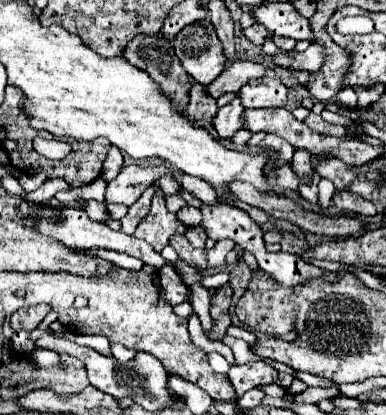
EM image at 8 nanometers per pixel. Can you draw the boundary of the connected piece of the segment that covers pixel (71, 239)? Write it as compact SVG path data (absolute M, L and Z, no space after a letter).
M65 207L65 209L61 209L61 213L63 213L61 215L61 221L63 221L61 225L51 223L47 219L41 219L41 221L31 219L31 223L35 223L41 233L45 233L49 237L55 237L55 239L59 239L61 243L65 243L73 249L109 249L109 251L117 251L117 253L127 253L127 255L137 257L137 259L141 259L143 263L147 263L155 269L161 269L163 265L169 265L169 261L165 261L157 251L153 251L143 239L137 239L133 235L125 235L123 231L113 231L109 225L103 225L99 221L91 221L87 217L87 213L79 207Z

